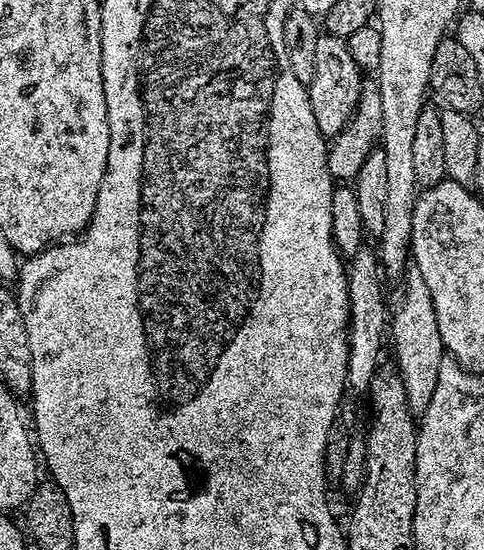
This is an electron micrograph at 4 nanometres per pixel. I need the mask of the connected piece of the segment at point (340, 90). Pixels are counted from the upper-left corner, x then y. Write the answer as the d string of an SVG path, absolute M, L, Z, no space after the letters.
M322 33L317 40L317 56L313 60L313 79L307 84L307 99L317 130L326 139L333 139L342 130L361 95L362 71L350 57L346 39L336 33Z

